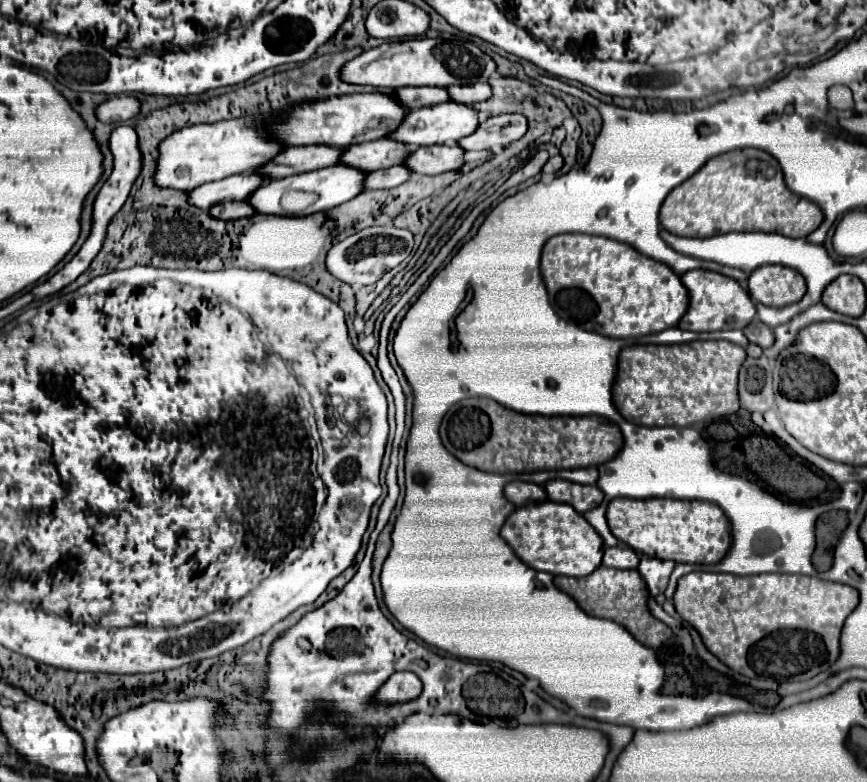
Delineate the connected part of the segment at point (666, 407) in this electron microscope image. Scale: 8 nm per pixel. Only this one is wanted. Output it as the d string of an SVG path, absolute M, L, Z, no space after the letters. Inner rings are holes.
M692 341L682 345L630 345L620 351L614 405L624 419L646 427L690 427L740 409L736 379L746 349L728 341Z

